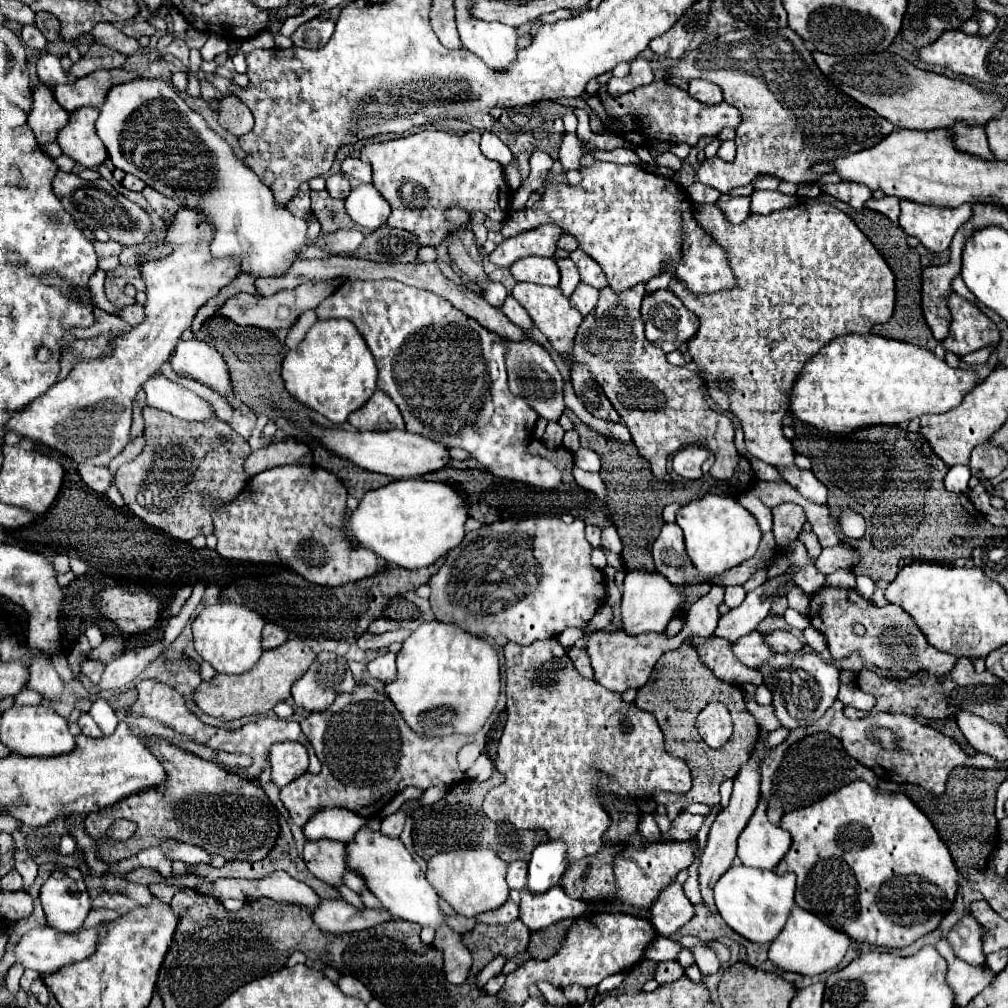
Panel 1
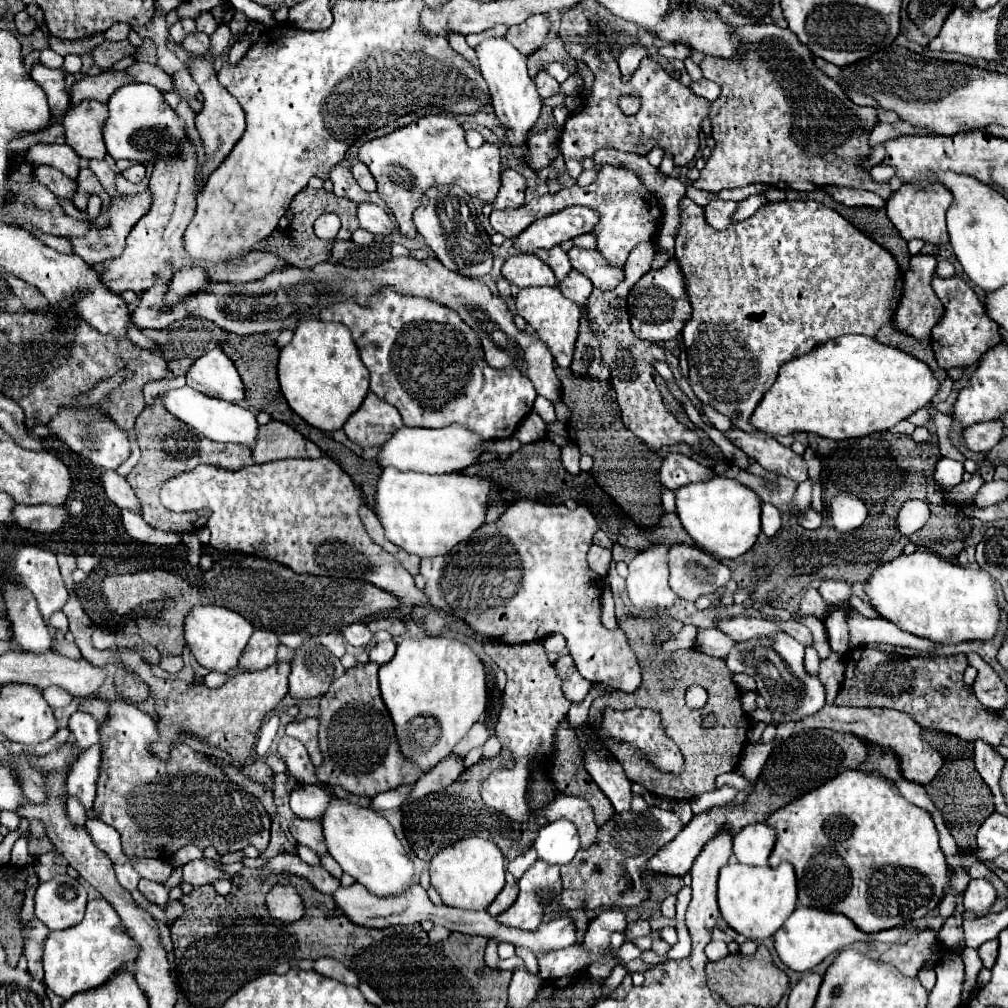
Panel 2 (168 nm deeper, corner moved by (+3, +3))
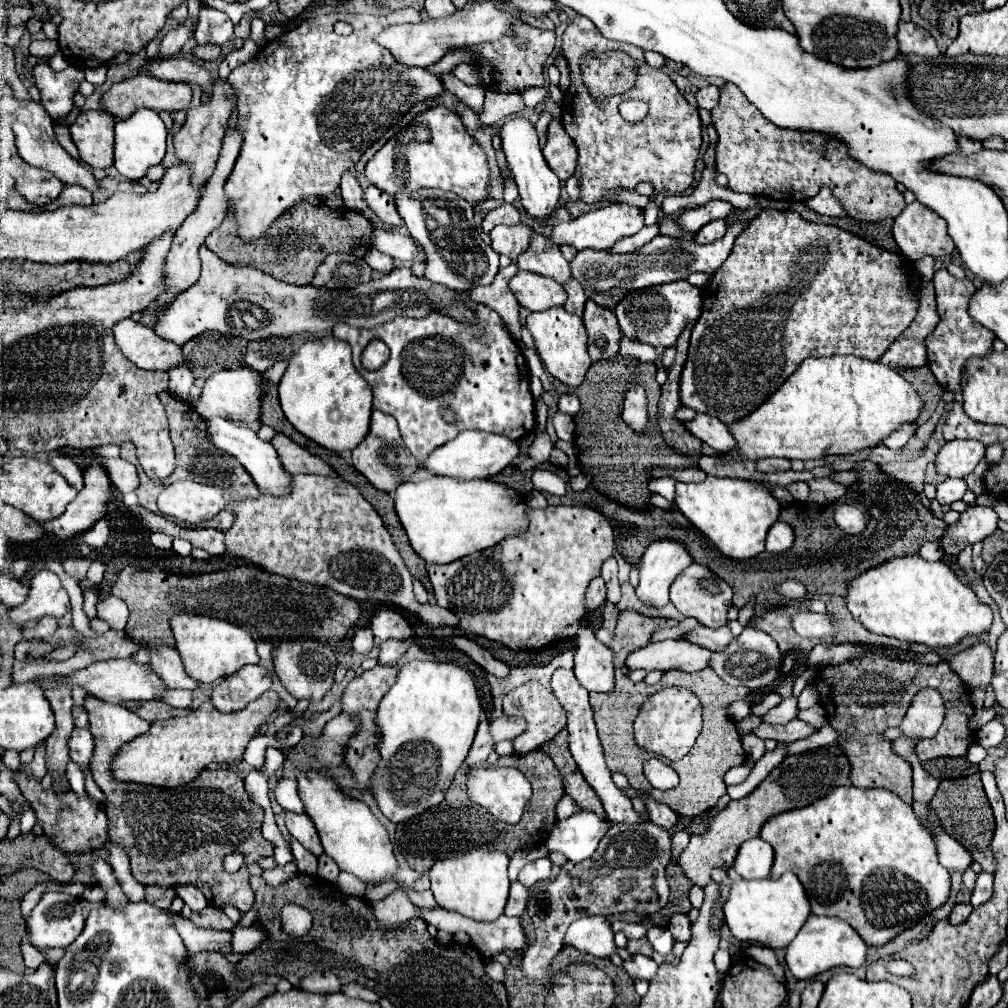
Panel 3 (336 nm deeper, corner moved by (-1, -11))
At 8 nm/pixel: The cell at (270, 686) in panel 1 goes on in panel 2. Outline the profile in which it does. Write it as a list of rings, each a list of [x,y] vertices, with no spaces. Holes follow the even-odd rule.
[[[58,554],[58,564],[64,583],[69,592],[69,598],[62,612],[68,616],[70,632],[74,634],[74,642],[80,648],[82,656],[96,666],[122,666],[128,672],[140,676],[148,688],[152,690],[152,696],[156,700],[156,714],[158,714],[158,740],[150,744],[150,752],[158,756],[160,760],[168,760],[170,748],[180,744],[182,734],[192,734],[198,740],[204,740],[210,746],[218,746],[226,750],[236,762],[246,762],[246,758],[252,752],[254,736],[262,726],[264,716],[288,694],[288,672],[290,672],[290,662],[276,662],[268,670],[260,672],[240,672],[232,676],[224,686],[220,688],[206,688],[204,684],[188,684],[182,680],[160,680],[150,672],[150,666],[130,650],[124,650],[124,654],[104,654],[96,650],[90,642],[92,636],[92,620],[88,614],[82,610],[80,599],[74,593],[75,583],[72,580],[72,572],[76,570],[76,558]]]

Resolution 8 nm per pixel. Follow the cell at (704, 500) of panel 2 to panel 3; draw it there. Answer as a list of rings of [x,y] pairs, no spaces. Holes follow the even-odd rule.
[[[708,476],[700,484],[678,482],[674,504],[712,542],[712,546],[722,556],[732,558],[732,560],[750,560],[750,558],[758,556],[764,550],[764,540],[766,540],[766,534],[768,534],[770,526],[778,520],[778,514],[780,514],[780,504],[776,502],[776,498],[764,486],[756,486],[748,480],[716,478],[716,476]]]

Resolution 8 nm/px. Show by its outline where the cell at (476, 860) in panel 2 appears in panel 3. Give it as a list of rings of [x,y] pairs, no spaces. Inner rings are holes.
[[[472,850],[464,856],[436,862],[430,870],[430,882],[438,906],[478,922],[496,920],[504,912],[508,900],[508,862],[506,854],[490,850]]]

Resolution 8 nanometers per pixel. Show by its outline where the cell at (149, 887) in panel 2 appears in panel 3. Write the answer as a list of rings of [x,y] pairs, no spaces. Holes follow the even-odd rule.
[[[168,912],[168,916],[190,952],[204,952],[204,950],[206,952],[230,952],[230,940],[232,940],[230,932],[200,928],[192,924],[190,920],[182,918],[180,914]]]

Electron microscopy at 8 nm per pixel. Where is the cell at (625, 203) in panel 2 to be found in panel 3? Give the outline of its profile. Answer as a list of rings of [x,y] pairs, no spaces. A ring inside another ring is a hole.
[[[500,224],[490,232],[490,238],[492,238],[490,246],[498,254],[506,254],[512,260],[516,260],[530,246],[532,234],[534,234],[534,228],[530,228],[526,224],[516,224],[516,226]]]

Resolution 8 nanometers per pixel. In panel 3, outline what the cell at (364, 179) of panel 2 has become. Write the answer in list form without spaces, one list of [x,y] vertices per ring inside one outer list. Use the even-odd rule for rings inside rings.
[[[368,186],[364,190],[364,200],[366,204],[378,214],[378,218],[390,226],[402,226],[404,220],[398,216],[398,210],[396,210],[396,204],[394,204],[394,198],[388,196],[386,192],[378,190],[376,186]]]

